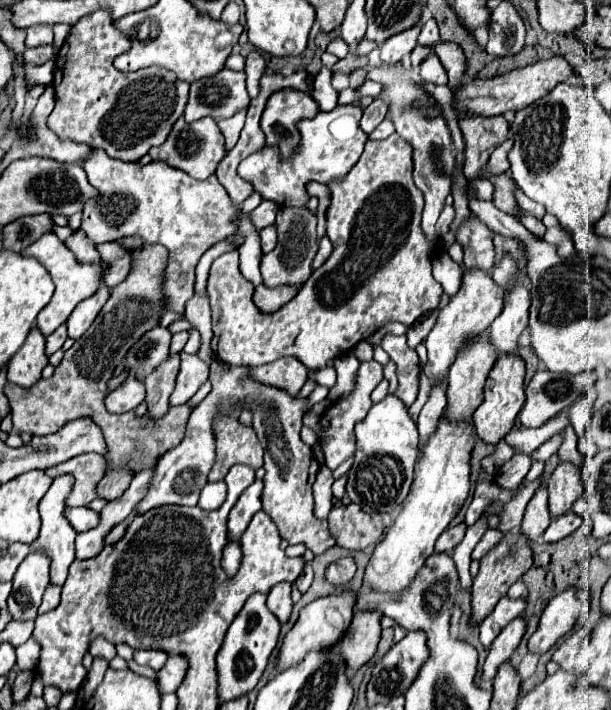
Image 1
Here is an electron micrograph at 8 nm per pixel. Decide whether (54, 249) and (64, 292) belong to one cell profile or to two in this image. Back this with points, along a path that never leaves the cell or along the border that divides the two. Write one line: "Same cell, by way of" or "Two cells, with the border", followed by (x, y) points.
Same cell, by way of (65, 272)

